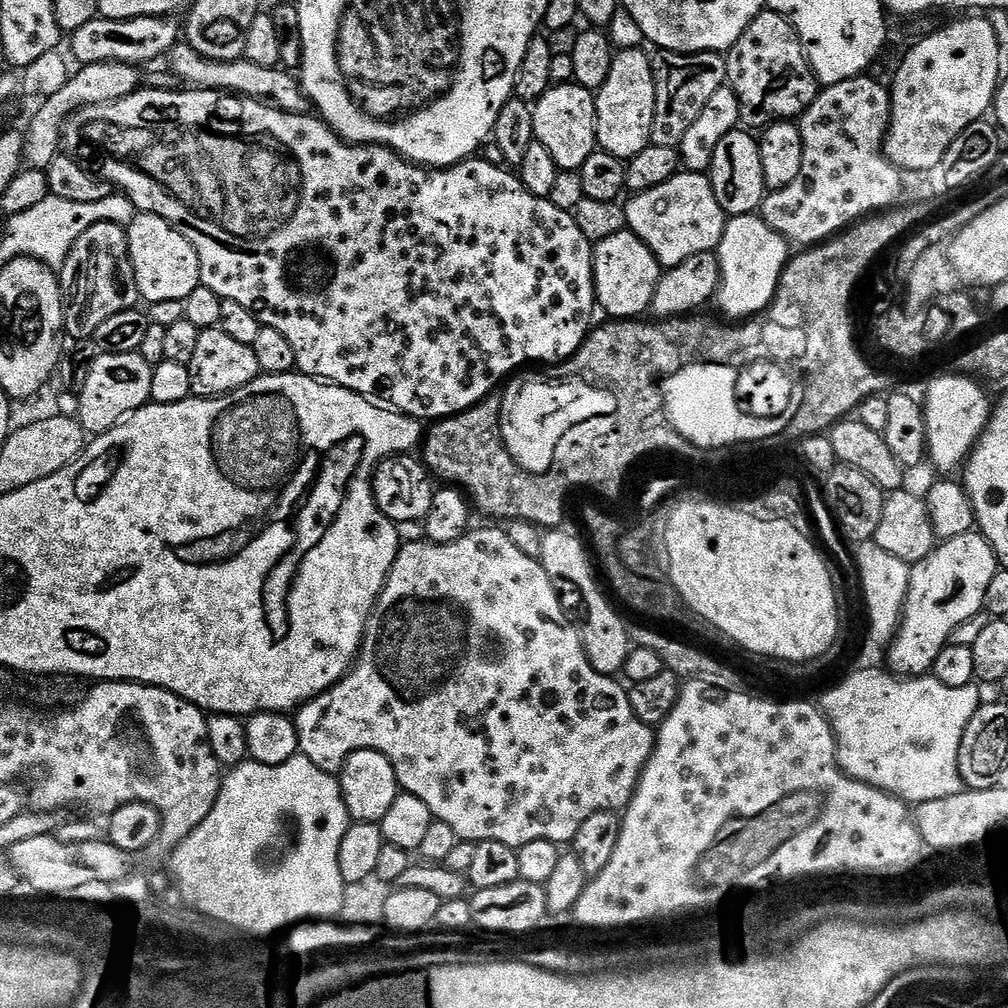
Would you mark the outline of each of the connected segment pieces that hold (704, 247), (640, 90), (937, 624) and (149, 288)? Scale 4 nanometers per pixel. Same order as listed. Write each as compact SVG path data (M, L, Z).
M681 170L674 178L662 182L662 186L637 192L631 199L632 201L627 201L624 210L628 219L628 228L635 236L642 238L642 242L646 242L646 246L660 263L661 269L667 270L678 266L678 262L686 262L686 258L691 258L693 254L717 251L722 240L726 217L722 206L718 206L718 198L712 189L711 179L705 173Z
M643 47L622 48L612 57L606 82L595 89L596 143L599 151L614 154L614 158L630 161L652 143L654 126L654 72L651 55Z
M979 530L958 534L958 538L937 543L931 554L922 558L922 562L911 565L909 592L906 594L899 628L886 648L889 664L887 667L897 676L923 676L931 673L934 658L942 654L954 630L979 612L985 611L987 591L997 571L998 561L994 550Z
M140 212L127 225L126 231L130 262L134 266L134 278L138 282L141 301L149 305L175 300L187 301L188 296L194 295L196 288L201 287L198 254L173 224L161 216Z

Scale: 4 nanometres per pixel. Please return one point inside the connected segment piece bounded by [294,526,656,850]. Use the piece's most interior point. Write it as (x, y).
(472, 681)

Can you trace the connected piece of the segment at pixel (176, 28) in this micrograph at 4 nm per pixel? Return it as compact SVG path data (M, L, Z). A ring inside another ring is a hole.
M143 16L142 18L134 18L133 20L106 20L97 18L86 22L86 26L82 26L77 32L71 33L72 40L72 56L77 61L77 65L97 64L98 62L118 62L119 64L135 64L137 66L145 66L151 60L167 57L172 51L174 45L181 39L182 28L179 23L175 24L175 19L167 16Z

